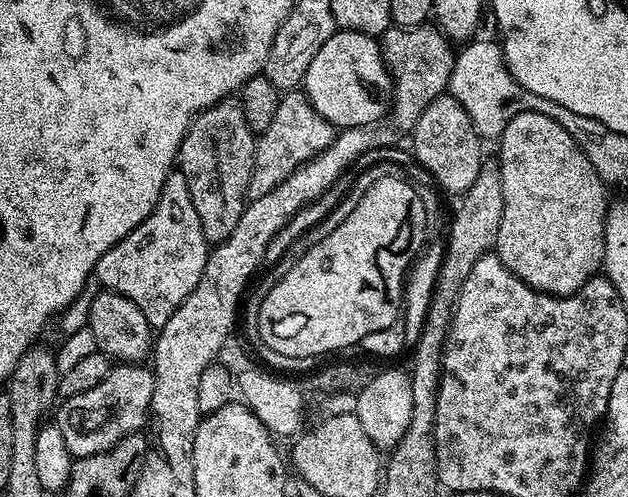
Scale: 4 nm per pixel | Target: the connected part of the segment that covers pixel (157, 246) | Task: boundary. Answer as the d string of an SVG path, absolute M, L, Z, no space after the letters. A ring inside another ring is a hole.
M170 172L155 208L119 244L115 244L97 261L95 278L104 289L127 296L147 316L150 327L160 328L191 296L203 276L211 244L203 236L199 212L191 204L187 180L179 172Z

